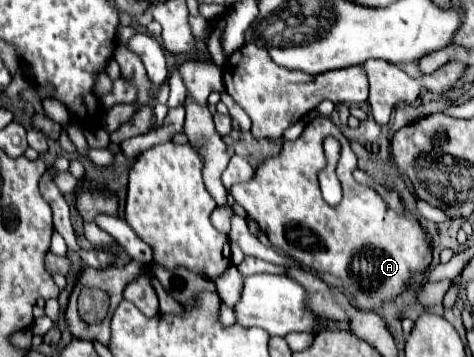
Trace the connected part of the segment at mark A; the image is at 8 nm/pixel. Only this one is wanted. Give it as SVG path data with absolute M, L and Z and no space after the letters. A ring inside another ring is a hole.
M319 116L307 122L305 132L297 140L285 140L277 156L263 160L249 182L235 184L229 192L233 194L235 202L241 204L247 210L247 214L259 224L259 228L267 234L269 242L275 248L281 248L287 256L313 268L315 272L327 272L337 276L343 282L345 292L351 296L351 300L359 310L377 310L385 302L395 300L403 290L407 290L415 282L417 276L421 276L431 266L433 246L427 240L427 228L419 222L419 218L407 206L403 206L403 212L389 208L389 204L383 200L379 192L355 182L353 178L355 168L357 168L357 156L351 150L349 140L329 118ZM327 136L333 136L341 144L337 178L343 188L343 200L337 206L329 206L321 198L317 180L319 172L327 166L327 156L323 150L323 140Z

